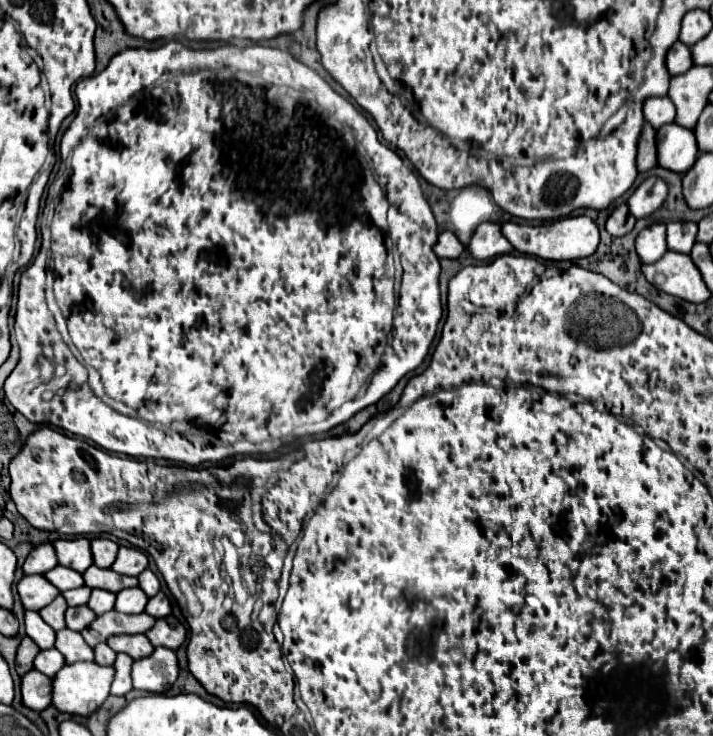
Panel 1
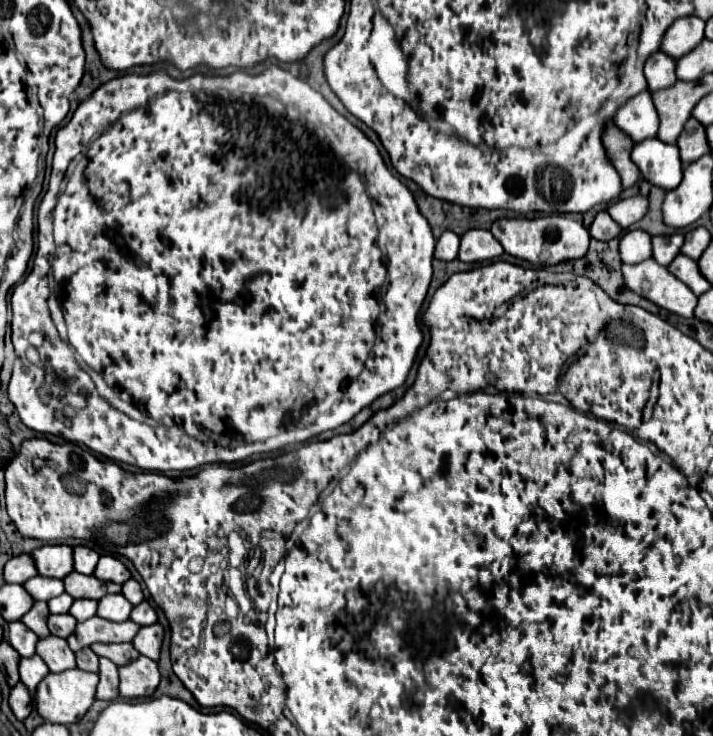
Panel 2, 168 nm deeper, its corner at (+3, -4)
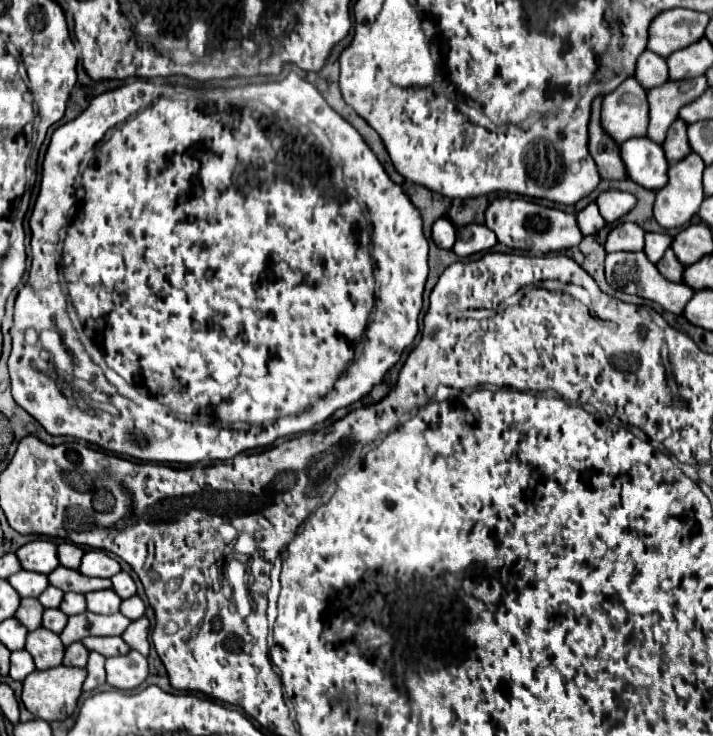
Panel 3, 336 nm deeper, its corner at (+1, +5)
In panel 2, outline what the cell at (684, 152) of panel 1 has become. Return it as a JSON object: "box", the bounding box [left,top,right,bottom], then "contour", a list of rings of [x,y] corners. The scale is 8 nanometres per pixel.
{"box":[630,137,682,191],"contour":[[[656,137],[646,139],[632,147],[630,157],[638,165],[642,179],[664,191],[674,189],[682,181],[682,163],[676,145],[666,145]]]}

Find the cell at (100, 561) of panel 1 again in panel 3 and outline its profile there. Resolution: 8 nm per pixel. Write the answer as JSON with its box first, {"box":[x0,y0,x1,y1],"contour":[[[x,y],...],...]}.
{"box":[58,542,84,568],"contour":[[[62,542],[62,544],[58,546],[58,560],[60,560],[60,564],[66,566],[66,568],[78,568],[82,556],[84,556],[84,548],[80,548],[78,544]]]}

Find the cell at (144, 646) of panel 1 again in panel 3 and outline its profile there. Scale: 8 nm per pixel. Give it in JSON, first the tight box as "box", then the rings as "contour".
{"box":[82,636,128,656],"contour":[[[88,636],[82,640],[84,646],[88,650],[94,650],[94,652],[100,652],[102,656],[120,656],[120,654],[128,654],[128,644],[116,636],[116,638],[98,638],[98,636]]]}

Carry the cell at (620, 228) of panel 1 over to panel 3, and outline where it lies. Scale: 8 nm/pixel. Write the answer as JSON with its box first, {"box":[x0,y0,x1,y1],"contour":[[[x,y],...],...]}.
{"box":[578,204,606,236],"contour":[[[588,204],[580,214],[578,214],[578,226],[582,230],[584,236],[588,234],[596,234],[598,230],[602,230],[606,226],[606,220],[600,216],[600,210],[596,208],[596,204]]]}

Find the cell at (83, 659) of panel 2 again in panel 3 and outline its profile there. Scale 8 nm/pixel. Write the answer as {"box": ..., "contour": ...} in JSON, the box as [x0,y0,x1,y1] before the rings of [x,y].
{"box":[62,642,88,668],"contour":[[[82,642],[70,644],[70,646],[66,648],[66,656],[64,656],[64,662],[62,662],[62,664],[84,668],[84,664],[88,664],[88,648],[84,648]]]}

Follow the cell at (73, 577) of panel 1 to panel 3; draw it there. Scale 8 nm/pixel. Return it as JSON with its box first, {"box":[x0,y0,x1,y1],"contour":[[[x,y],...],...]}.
{"box":[8,570,48,598],"contour":[[[20,570],[14,576],[8,578],[8,582],[16,588],[16,592],[22,598],[28,596],[40,596],[40,592],[44,592],[44,588],[48,588],[48,576],[44,574],[36,574],[36,572],[28,572],[28,570]]]}

